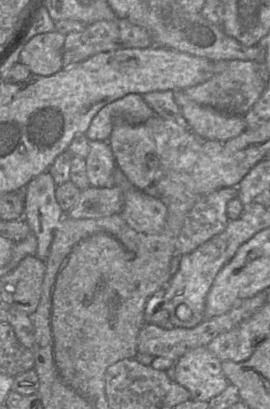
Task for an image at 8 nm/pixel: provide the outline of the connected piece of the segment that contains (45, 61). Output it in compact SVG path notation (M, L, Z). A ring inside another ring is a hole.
M59 32L41 33L25 43L19 57L19 63L25 65L31 74L50 76L62 69L62 54L65 35Z

